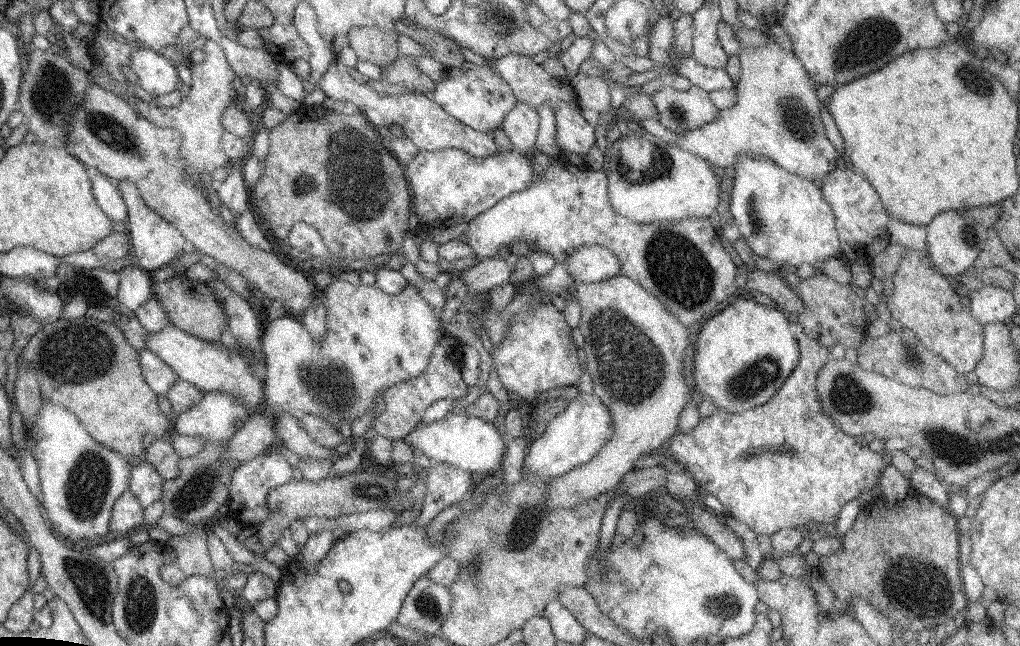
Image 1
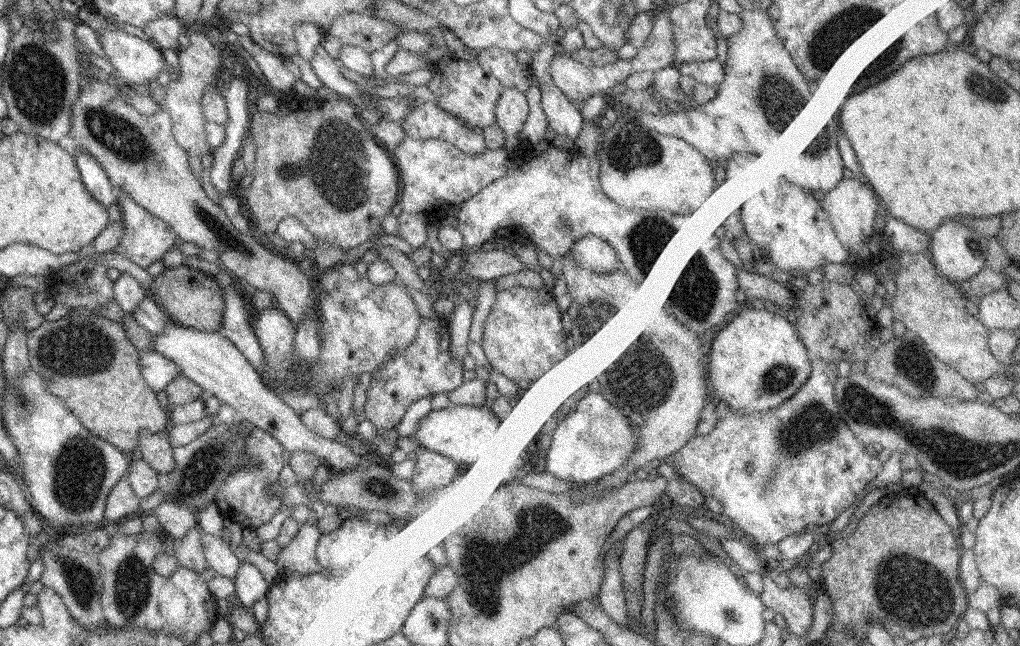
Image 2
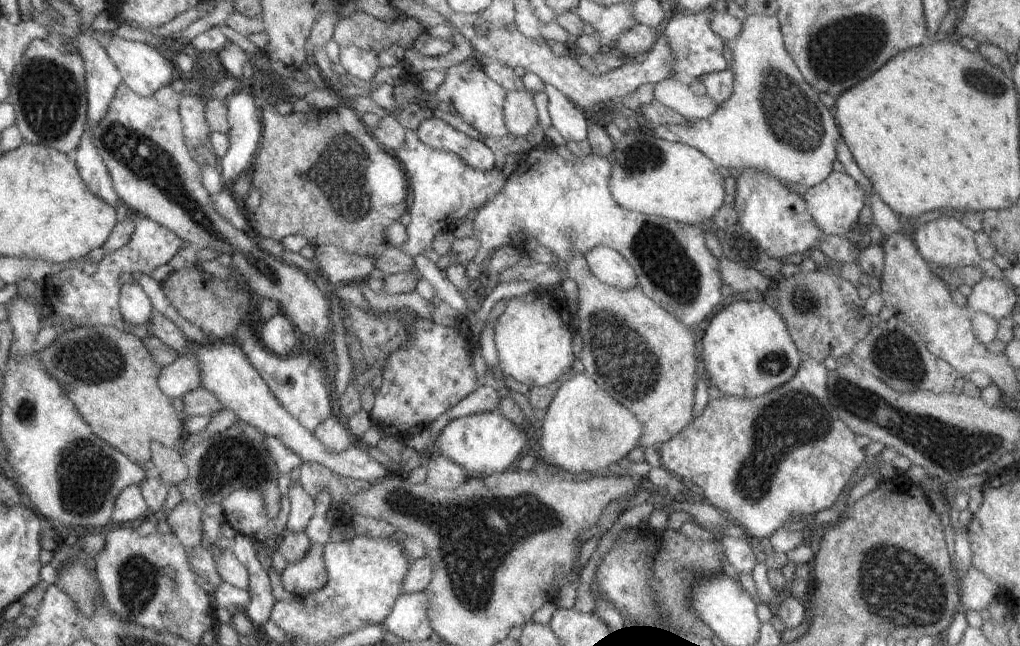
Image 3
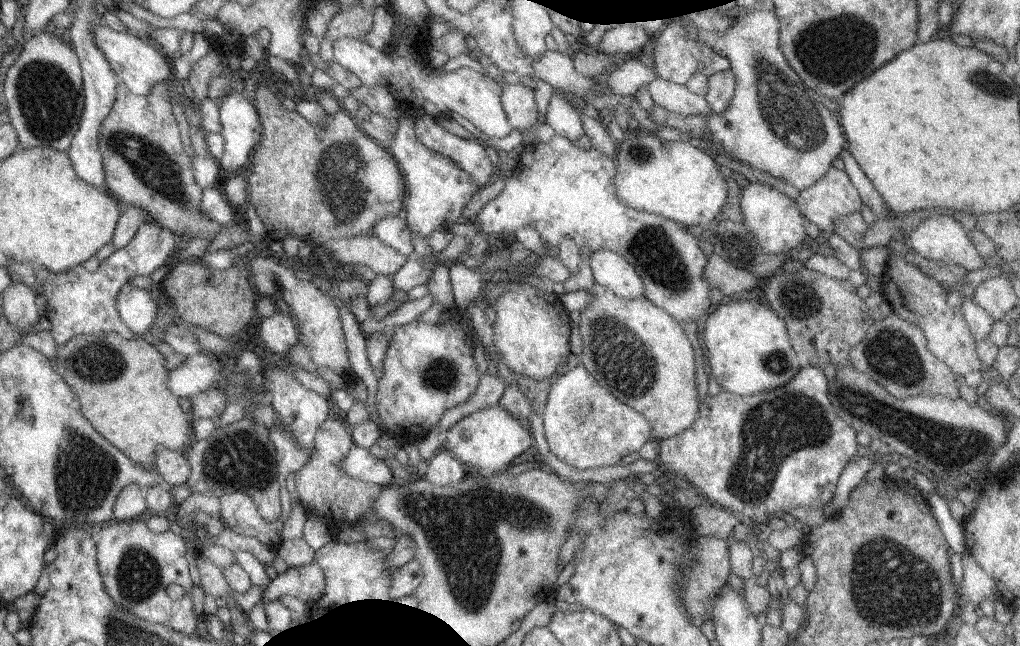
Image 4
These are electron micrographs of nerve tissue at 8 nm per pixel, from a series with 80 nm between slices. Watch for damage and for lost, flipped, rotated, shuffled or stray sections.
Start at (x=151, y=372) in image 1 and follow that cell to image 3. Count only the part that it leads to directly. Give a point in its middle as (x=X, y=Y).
(x=184, y=375)

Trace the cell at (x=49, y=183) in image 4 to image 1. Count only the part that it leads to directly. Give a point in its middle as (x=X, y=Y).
(x=38, y=197)

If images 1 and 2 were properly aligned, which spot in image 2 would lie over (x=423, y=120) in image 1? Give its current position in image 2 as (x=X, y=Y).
(x=414, y=112)

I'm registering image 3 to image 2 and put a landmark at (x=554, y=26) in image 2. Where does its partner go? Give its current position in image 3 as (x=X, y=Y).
(x=563, y=35)

